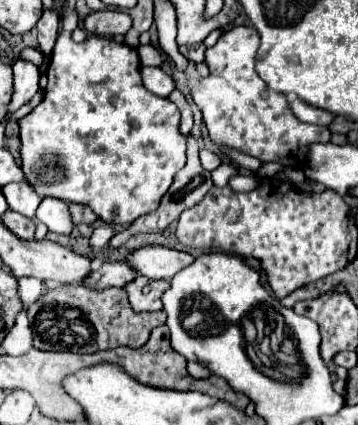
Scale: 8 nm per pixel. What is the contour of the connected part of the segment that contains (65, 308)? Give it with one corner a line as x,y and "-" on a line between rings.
86,287
50,289
38,303
28,309
28,321
34,333
34,347
42,351
70,351
70,353
96,353
120,345
142,347
150,331
166,323
164,311
134,313
124,289
90,291

